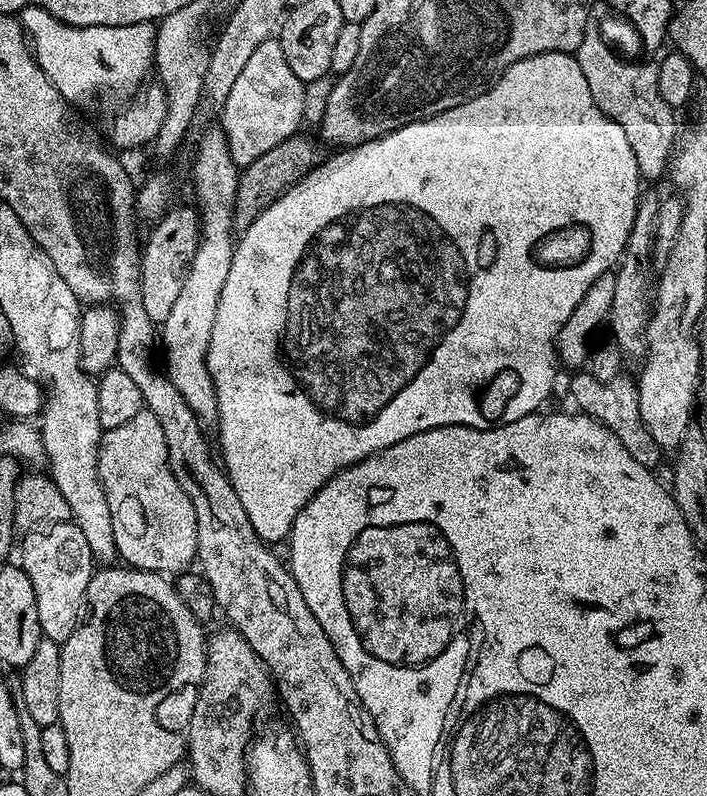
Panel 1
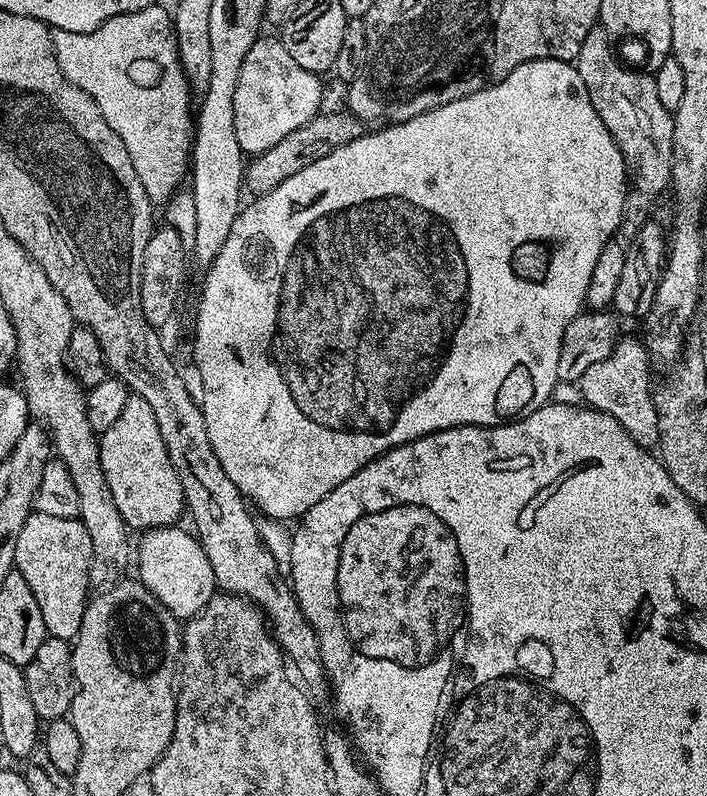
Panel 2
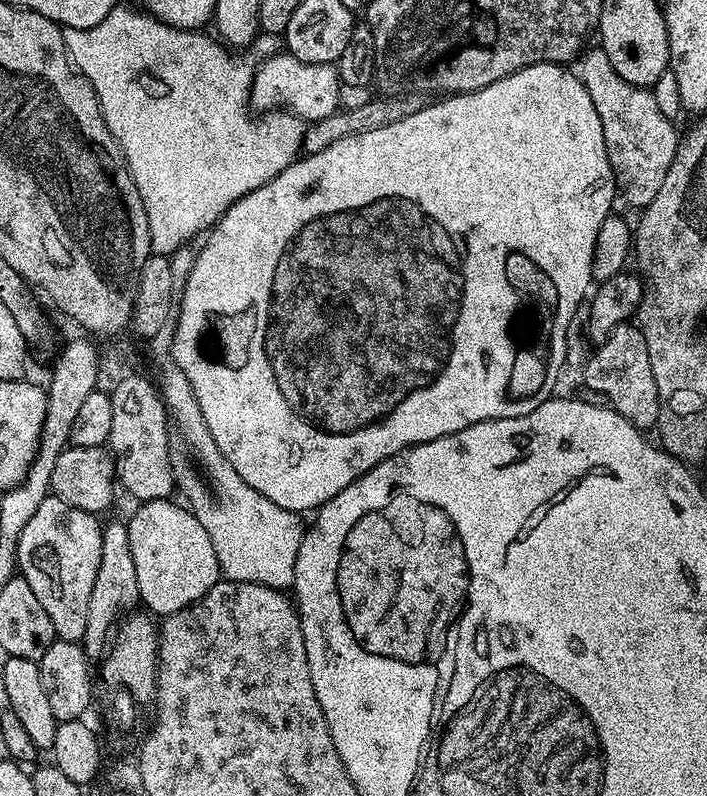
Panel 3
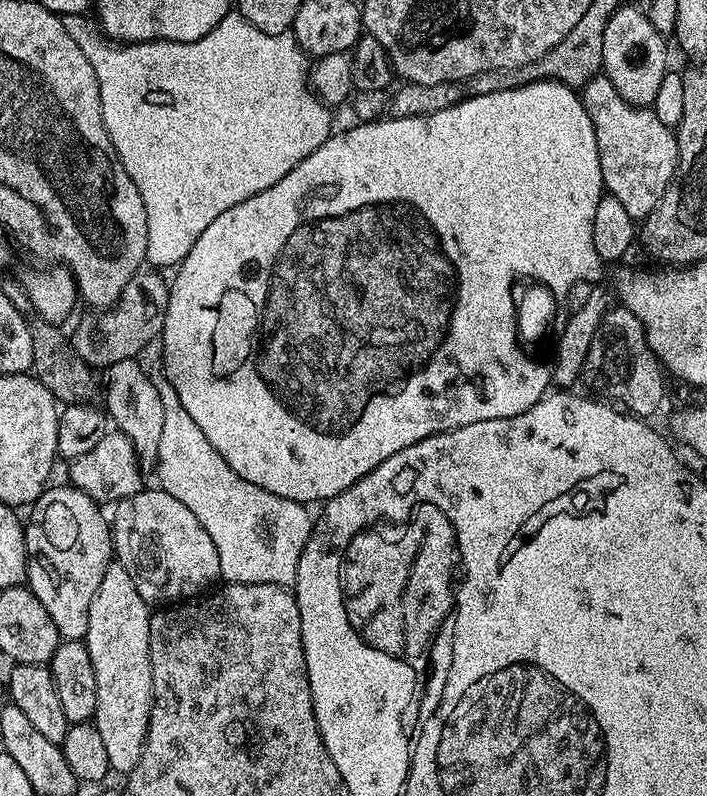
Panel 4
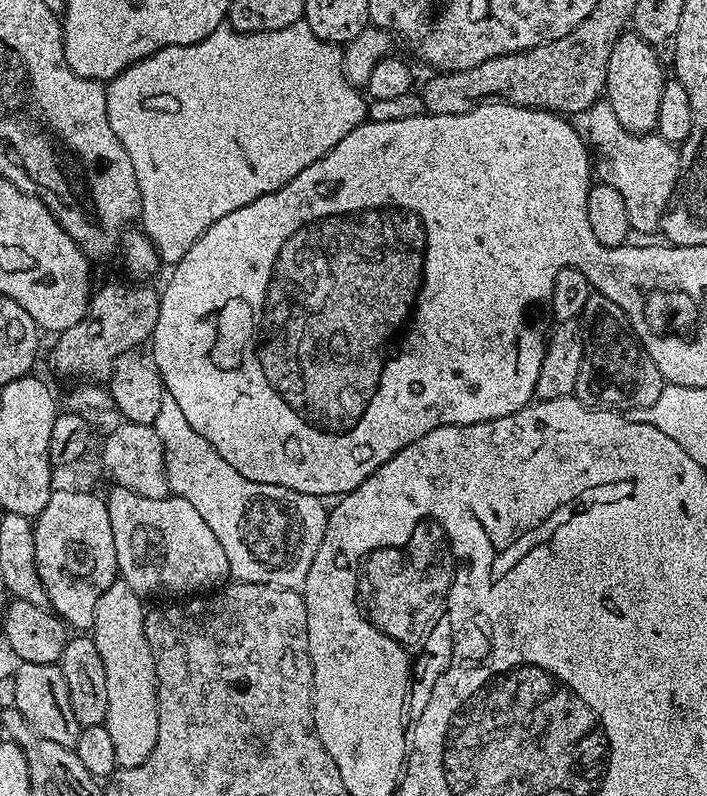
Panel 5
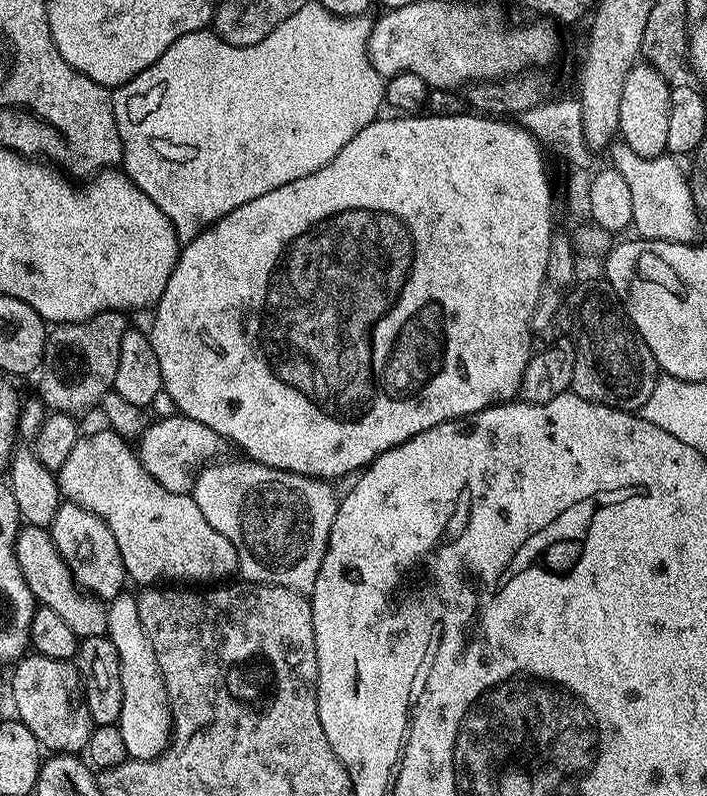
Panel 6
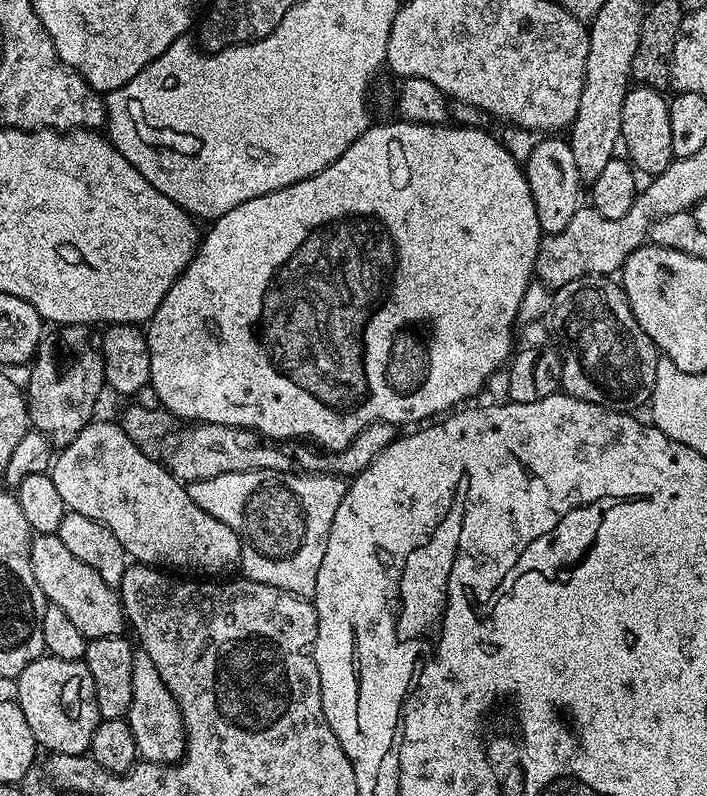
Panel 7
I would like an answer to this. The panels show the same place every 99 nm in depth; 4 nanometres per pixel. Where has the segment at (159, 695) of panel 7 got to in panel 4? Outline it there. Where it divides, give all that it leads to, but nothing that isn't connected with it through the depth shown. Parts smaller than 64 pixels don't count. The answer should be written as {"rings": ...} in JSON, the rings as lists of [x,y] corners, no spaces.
{"rings":[[[119,562],[109,564],[106,574],[102,578],[102,586],[98,586],[98,594],[94,594],[94,598],[90,602],[90,614],[88,615],[88,625],[86,626],[86,634],[84,635],[83,641],[88,645],[90,662],[94,666],[94,683],[98,686],[94,723],[98,730],[98,734],[102,734],[102,743],[104,743],[106,749],[106,758],[110,758],[110,769],[113,773],[121,772],[121,774],[127,774],[132,772],[134,766],[138,766],[138,758],[142,754],[144,743],[146,742],[148,723],[150,722],[150,714],[152,713],[152,667],[150,666],[151,617],[152,612],[150,611],[150,605],[142,598],[142,594],[138,594],[138,590],[134,586],[134,578],[130,578],[130,574],[119,564]]]}

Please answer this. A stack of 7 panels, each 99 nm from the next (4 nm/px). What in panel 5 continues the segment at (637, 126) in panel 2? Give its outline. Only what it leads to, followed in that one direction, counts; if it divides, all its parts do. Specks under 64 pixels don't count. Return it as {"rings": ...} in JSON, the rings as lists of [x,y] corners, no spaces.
{"rings":[[[604,98],[597,100],[596,105],[588,109],[586,119],[586,140],[590,145],[595,175],[596,172],[600,175],[597,176],[599,183],[614,186],[614,190],[622,194],[622,202],[626,202],[628,227],[633,233],[659,233],[660,223],[668,211],[668,203],[672,200],[672,191],[676,189],[676,179],[680,173],[677,145],[668,144],[659,134],[639,136],[626,130]]]}

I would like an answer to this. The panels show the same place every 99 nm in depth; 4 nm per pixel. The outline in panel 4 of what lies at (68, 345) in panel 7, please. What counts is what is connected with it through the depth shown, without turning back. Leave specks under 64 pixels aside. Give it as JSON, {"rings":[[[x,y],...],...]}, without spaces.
{"rings":[[[156,270],[149,271],[149,276],[145,274],[137,275],[122,290],[120,301],[112,305],[111,308],[93,311],[92,316],[88,316],[76,328],[76,333],[71,333],[70,343],[76,356],[82,363],[87,364],[89,369],[107,370],[114,362],[122,362],[136,357],[142,346],[153,343],[163,333],[164,319],[166,318],[166,306],[168,305],[168,289],[170,287],[167,279],[163,280],[161,273]]]}

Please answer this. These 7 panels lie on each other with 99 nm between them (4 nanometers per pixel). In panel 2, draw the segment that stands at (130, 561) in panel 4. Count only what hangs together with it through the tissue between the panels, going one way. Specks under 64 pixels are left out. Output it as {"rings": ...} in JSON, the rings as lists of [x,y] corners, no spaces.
{"rings":[[[180,527],[149,528],[141,535],[144,537],[140,540],[140,548],[138,544],[138,556],[140,552],[138,579],[146,586],[146,590],[150,590],[150,594],[154,594],[154,598],[158,598],[158,602],[162,602],[162,606],[166,606],[166,610],[170,610],[170,614],[174,614],[177,620],[184,622],[197,616],[210,602],[210,598],[217,595],[218,589],[214,570],[210,570],[210,558],[206,558],[206,550],[187,527],[186,529]]]}

